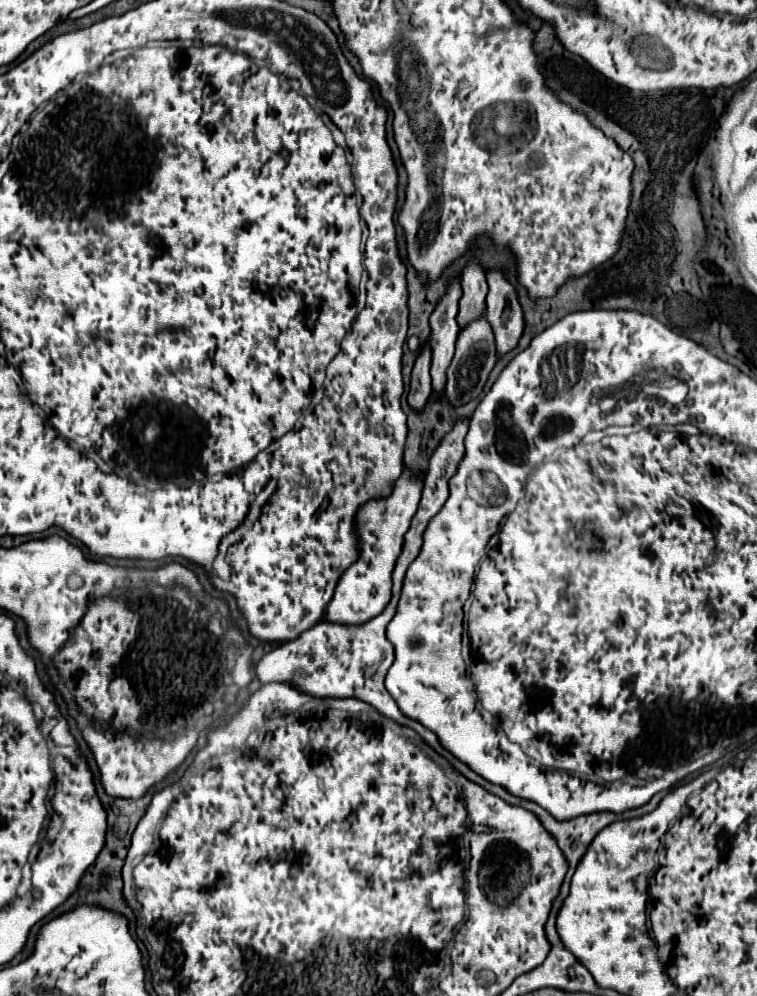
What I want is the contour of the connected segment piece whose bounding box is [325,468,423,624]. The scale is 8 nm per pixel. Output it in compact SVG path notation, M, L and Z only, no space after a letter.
M405 468L403 476L399 478L389 498L371 500L359 510L355 524L357 524L357 534L361 538L361 546L359 546L361 556L339 578L335 594L325 612L329 622L365 624L377 614L381 614L381 610L387 606L391 598L391 572L393 572L397 554L401 552L403 534L409 528L413 514L417 512L417 502L421 498L421 486L423 486L421 480L415 478L415 474Z

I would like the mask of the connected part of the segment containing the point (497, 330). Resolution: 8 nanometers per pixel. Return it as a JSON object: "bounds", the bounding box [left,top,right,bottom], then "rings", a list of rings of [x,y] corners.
{"bounds":[485,272,523,358],"rings":[[[489,272],[487,282],[489,282],[489,294],[487,294],[485,318],[495,334],[497,358],[501,358],[509,350],[513,350],[521,338],[523,312],[515,288],[503,278],[503,274]]]}

